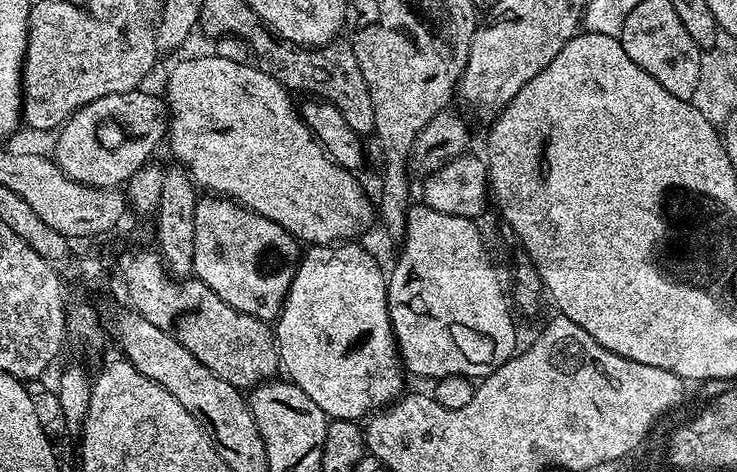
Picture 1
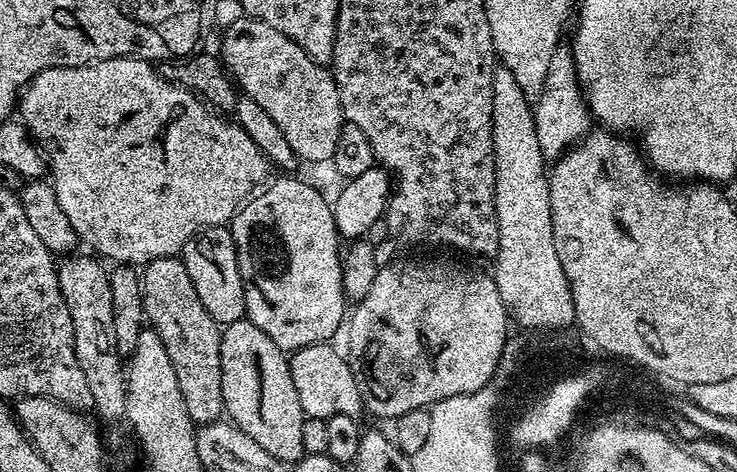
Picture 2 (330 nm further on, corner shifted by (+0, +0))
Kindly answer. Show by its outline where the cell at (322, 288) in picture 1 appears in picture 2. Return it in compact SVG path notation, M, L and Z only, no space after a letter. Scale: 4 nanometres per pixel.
M284 174L280 177L281 180L273 179L241 207L230 221L230 231L236 243L240 273L244 279L247 319L285 353L291 354L311 344L331 341L331 336L345 323L346 301L342 286L342 237L336 233L331 203L327 199L324 201L323 194L314 185L295 180L295 175Z

